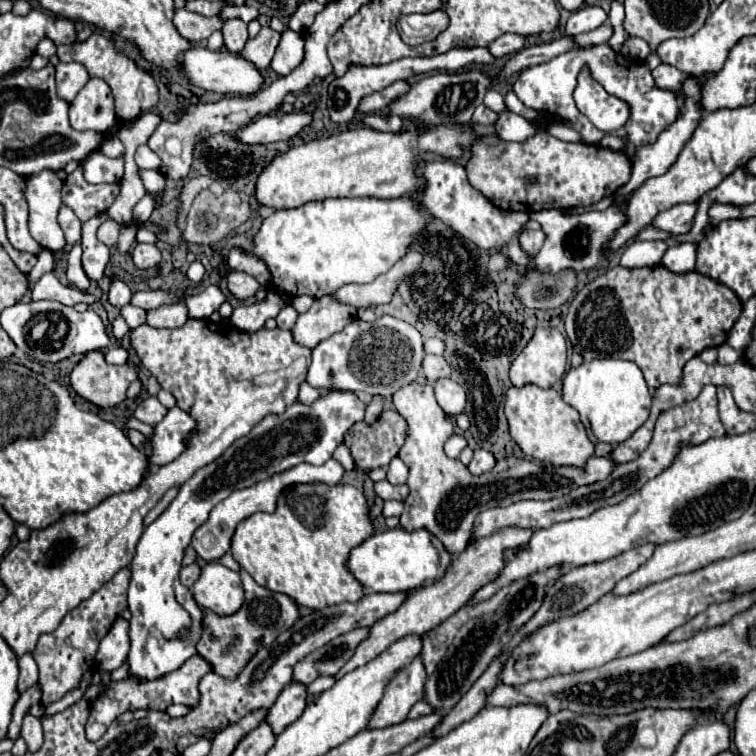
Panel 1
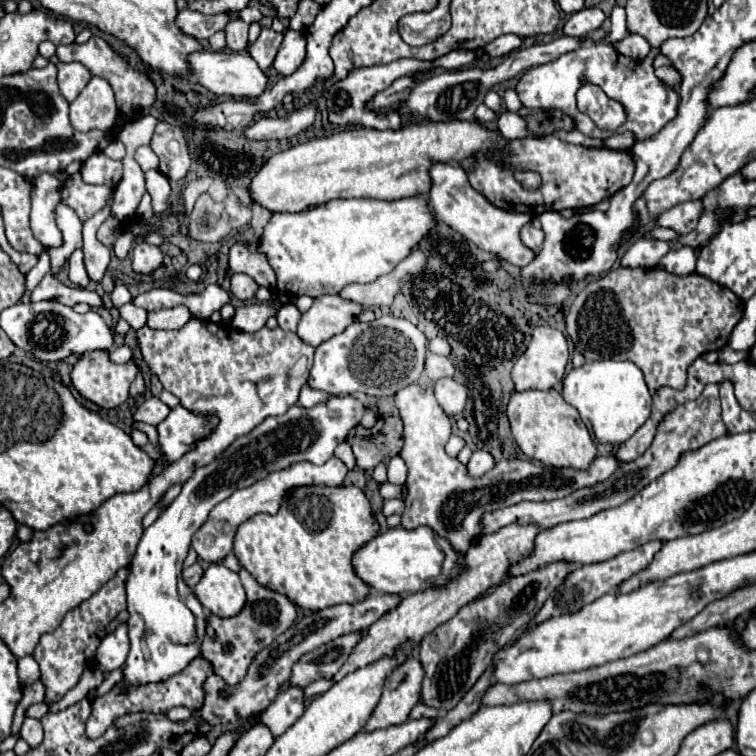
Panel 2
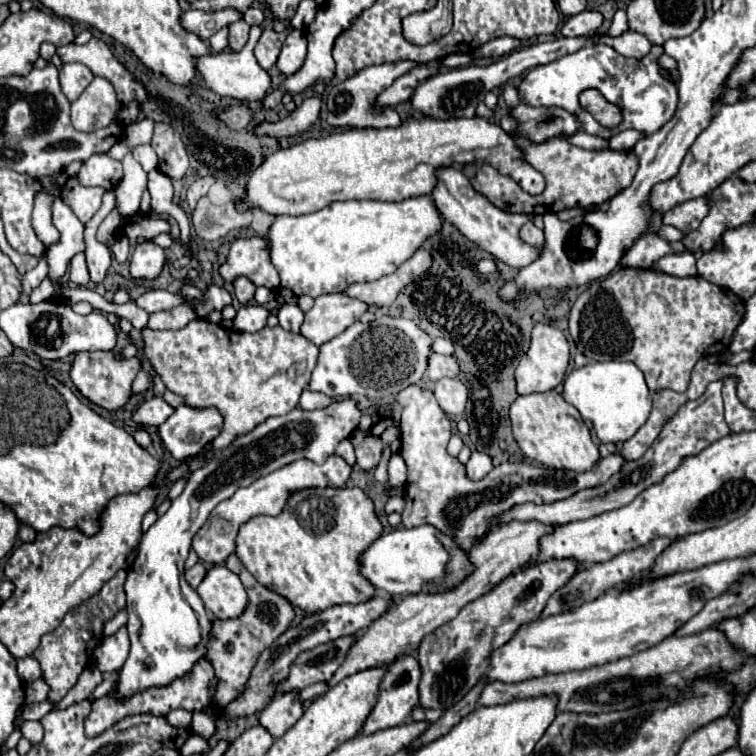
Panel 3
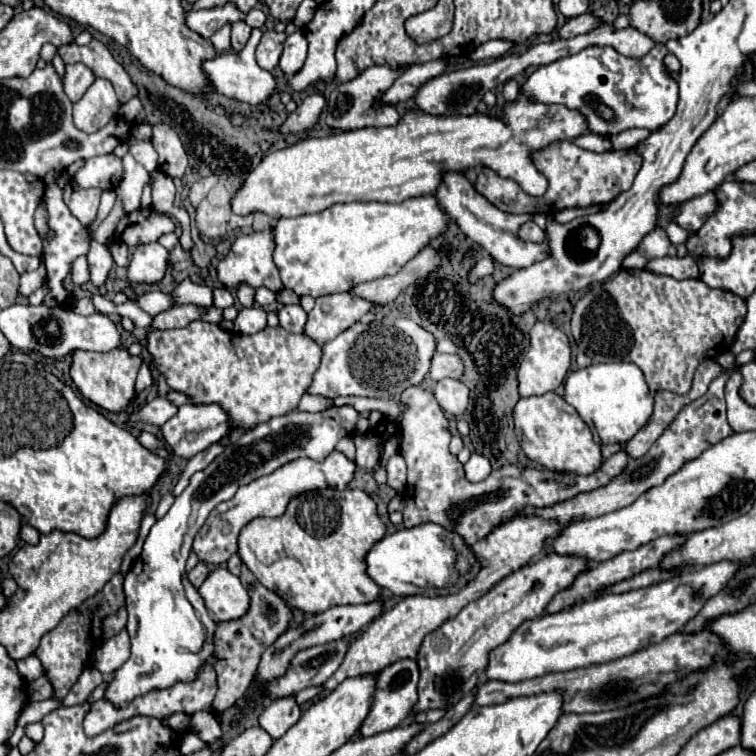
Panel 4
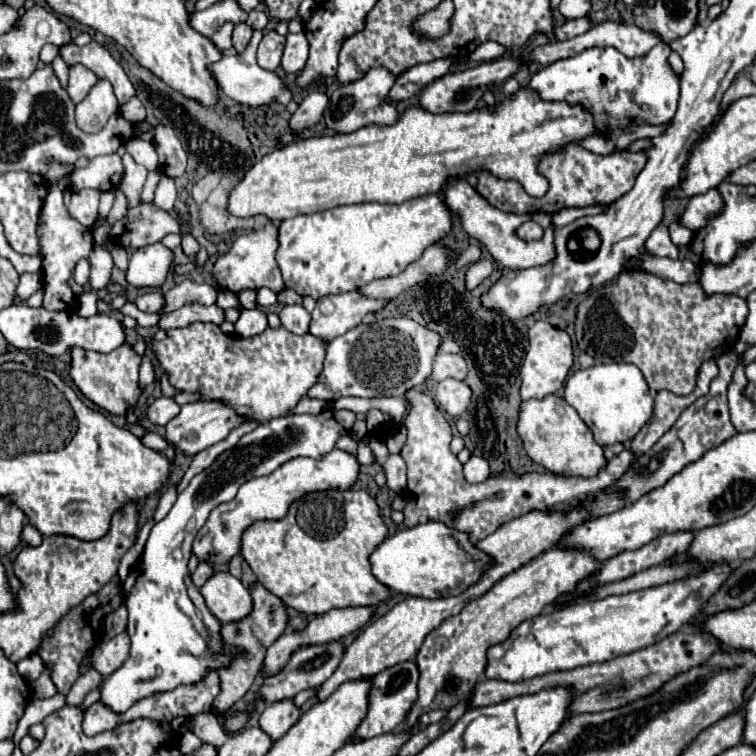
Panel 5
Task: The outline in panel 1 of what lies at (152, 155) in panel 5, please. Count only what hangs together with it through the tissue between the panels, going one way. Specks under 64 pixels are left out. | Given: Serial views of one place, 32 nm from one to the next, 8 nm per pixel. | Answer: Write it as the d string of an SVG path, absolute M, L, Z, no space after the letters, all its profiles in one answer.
M138 146L134 160L136 160L138 168L154 168L154 170L160 168L160 158L158 158L158 154L152 152L148 146Z

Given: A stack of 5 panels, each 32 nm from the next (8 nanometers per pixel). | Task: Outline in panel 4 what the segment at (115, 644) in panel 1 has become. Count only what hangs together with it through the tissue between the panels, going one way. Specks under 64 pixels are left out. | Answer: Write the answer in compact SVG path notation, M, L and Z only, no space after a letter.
M120 630L116 636L104 640L96 650L92 650L92 662L102 674L116 672L130 654L130 638L126 630Z

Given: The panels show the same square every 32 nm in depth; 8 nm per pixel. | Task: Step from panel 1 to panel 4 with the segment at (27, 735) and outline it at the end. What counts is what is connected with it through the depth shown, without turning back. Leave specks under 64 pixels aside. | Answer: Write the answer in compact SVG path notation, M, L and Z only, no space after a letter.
M34 722L34 724L28 724L26 728L24 728L24 734L32 740L32 742L40 742L42 740L42 736L44 736L44 726L40 724L40 722Z

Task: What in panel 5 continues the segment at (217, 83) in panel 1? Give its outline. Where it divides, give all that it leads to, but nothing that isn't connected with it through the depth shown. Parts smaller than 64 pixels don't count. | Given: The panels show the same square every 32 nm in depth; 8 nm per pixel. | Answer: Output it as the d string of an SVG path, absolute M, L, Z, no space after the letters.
M254 30L252 40L248 42L246 50L242 54L232 54L232 56L222 56L218 62L208 64L208 70L212 72L218 88L222 94L226 94L228 98L234 98L240 104L248 104L248 106L262 106L262 104L272 104L272 102L280 102L280 104L288 104L292 100L290 90L282 84L282 80L274 74L268 72L264 68L258 66L256 62L256 46L263 38L263 31Z

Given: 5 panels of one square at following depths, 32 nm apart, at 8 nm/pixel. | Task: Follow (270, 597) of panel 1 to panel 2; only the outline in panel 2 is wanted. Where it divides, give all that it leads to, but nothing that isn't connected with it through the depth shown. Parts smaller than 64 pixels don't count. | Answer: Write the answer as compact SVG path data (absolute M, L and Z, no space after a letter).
M244 568L240 570L242 586L246 590L246 604L244 608L232 616L232 618L218 618L214 614L208 616L206 620L206 636L200 644L200 654L212 664L214 672L224 678L228 684L240 682L244 678L246 668L250 666L252 658L266 646L270 646L276 636L286 632L294 620L296 620L296 606L278 592L272 592L264 586L260 586Z

